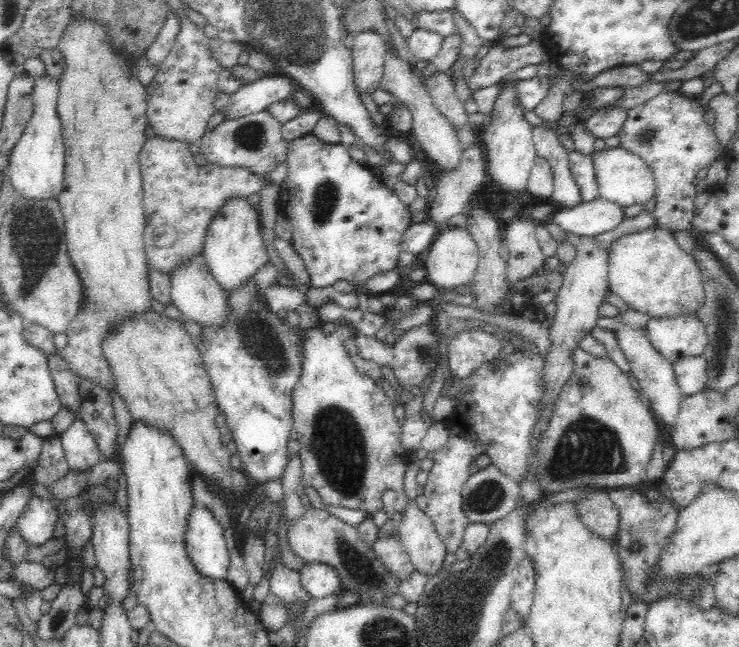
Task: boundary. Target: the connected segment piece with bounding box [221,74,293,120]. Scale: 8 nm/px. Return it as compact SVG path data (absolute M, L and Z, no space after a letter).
M276 74L243 83L229 96L228 106L221 112L226 115L226 119L233 120L268 110L273 102L292 98L290 79L288 76Z

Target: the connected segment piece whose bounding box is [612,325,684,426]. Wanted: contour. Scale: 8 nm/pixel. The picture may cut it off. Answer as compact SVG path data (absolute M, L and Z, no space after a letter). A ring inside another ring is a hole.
M620 325L612 330L620 350L625 354L631 366L631 372L638 380L642 394L650 401L650 408L664 424L672 426L675 423L676 415L680 408L680 401L684 397L676 382L673 371L673 364L656 351L656 347L648 339L646 326Z

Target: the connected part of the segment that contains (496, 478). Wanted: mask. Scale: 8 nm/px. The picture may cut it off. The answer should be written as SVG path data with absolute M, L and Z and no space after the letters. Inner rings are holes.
M490 464L472 474L461 491L464 515L470 523L494 523L516 508L519 482Z

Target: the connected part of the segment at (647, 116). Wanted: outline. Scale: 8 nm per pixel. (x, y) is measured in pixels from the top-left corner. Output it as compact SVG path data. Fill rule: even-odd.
M677 91L660 92L658 96L628 109L628 119L617 134L620 139L618 146L639 156L653 170L657 183L656 205L652 211L655 226L668 231L684 230L690 226L695 215L696 173L719 158L720 141L714 126L704 121L707 111L699 100L700 97L684 97Z

